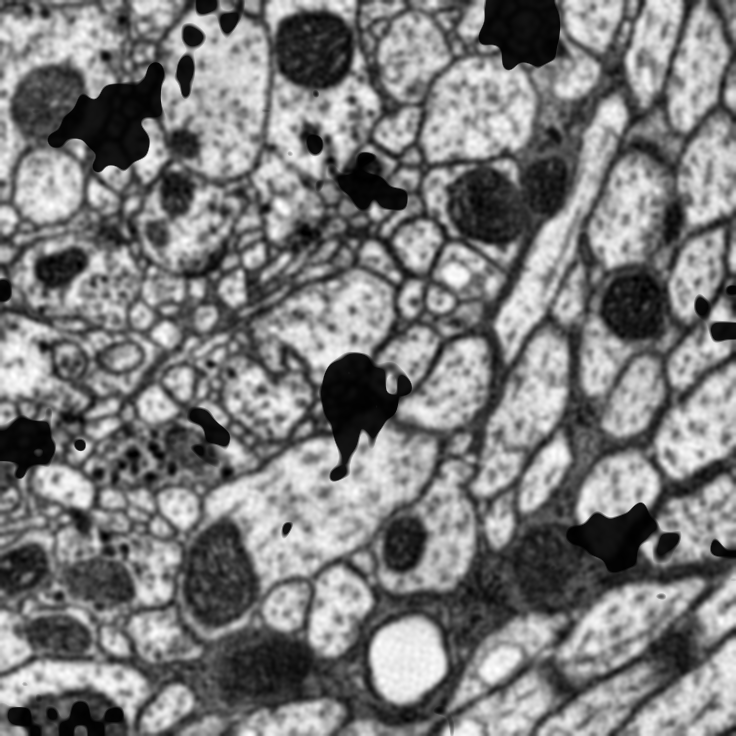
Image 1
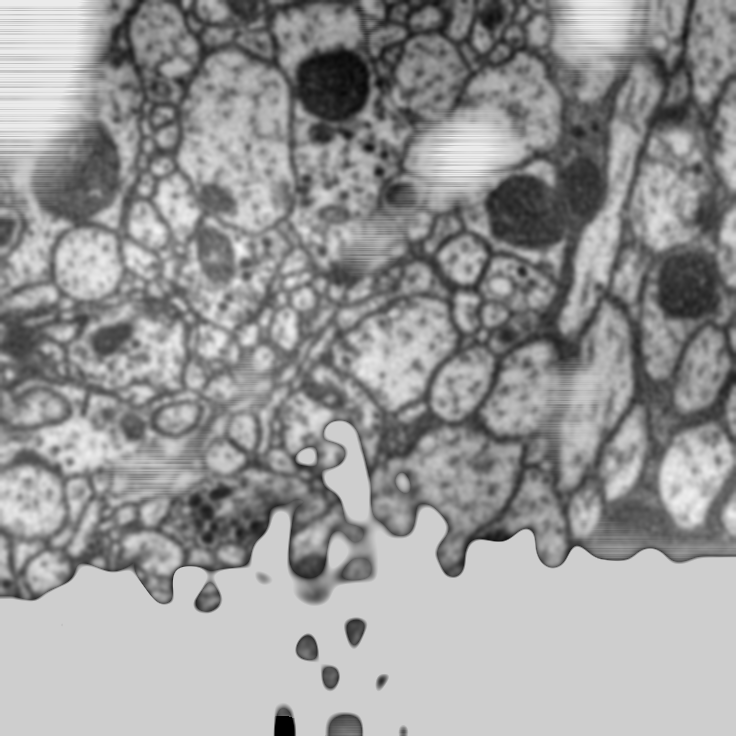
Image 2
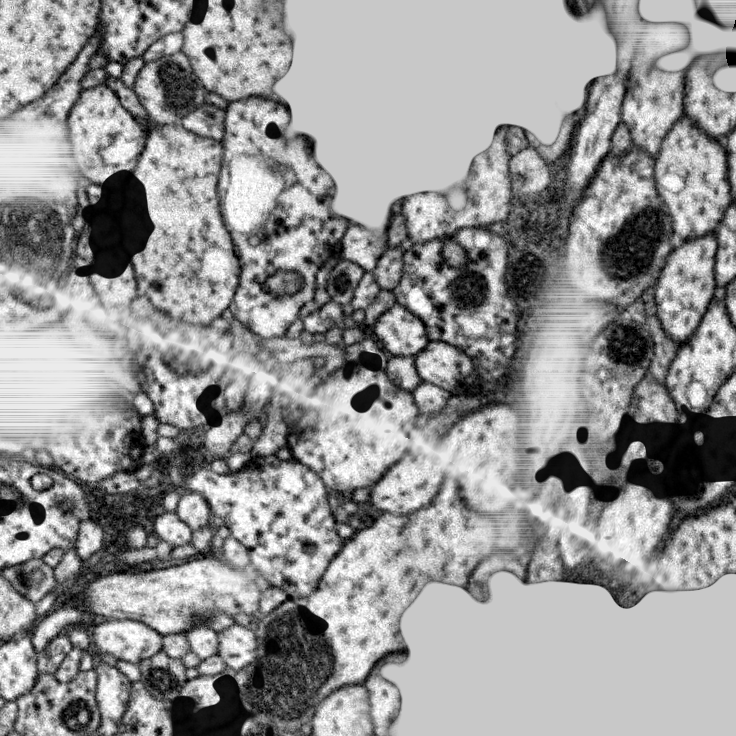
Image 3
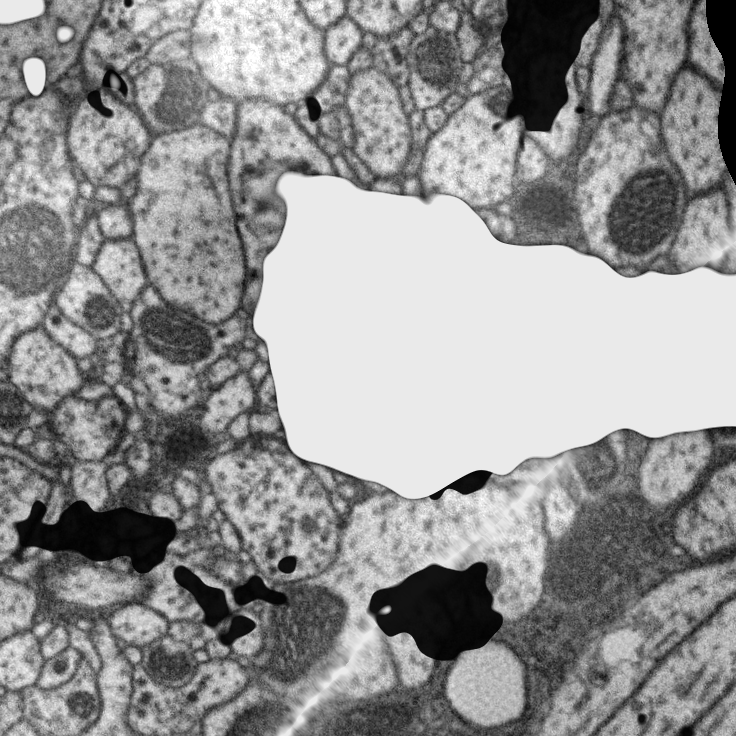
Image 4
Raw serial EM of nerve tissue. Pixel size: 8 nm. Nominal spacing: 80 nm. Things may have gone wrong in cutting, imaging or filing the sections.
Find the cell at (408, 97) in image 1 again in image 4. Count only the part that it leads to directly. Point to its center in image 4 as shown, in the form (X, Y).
(384, 138)

